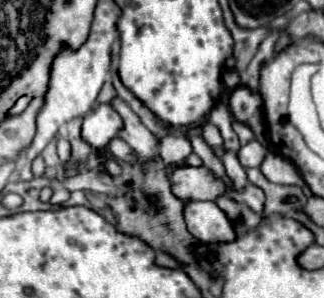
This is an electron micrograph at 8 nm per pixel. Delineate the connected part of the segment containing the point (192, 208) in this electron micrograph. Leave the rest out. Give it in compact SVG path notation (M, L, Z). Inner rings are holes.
M191 201L183 213L187 229L195 231L199 241L219 243L235 237L227 215L213 201Z

